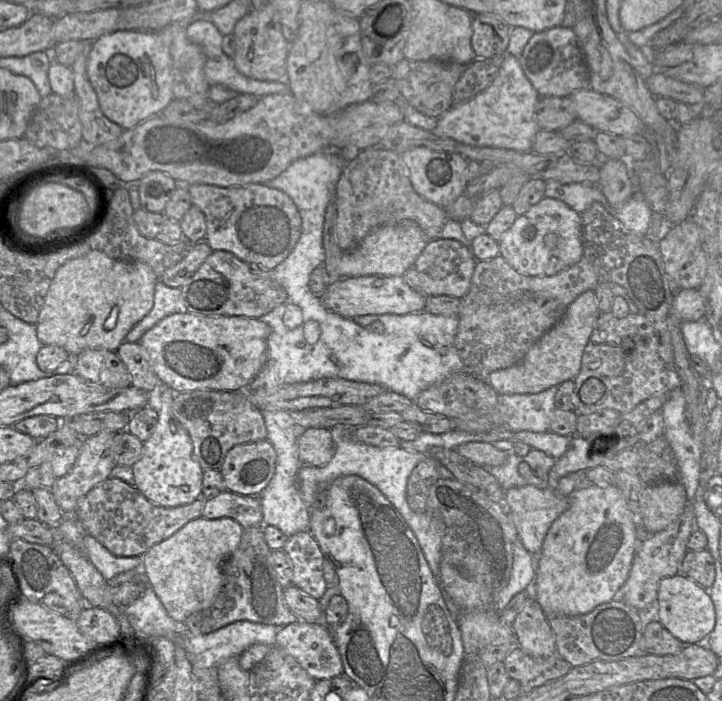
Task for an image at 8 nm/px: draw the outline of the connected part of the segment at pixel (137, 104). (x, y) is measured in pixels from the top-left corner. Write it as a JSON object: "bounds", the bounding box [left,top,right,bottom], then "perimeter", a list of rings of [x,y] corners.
{"bounds":[87,25,174,130],"perimeter":[[[168,25],[158,31],[118,30],[105,34],[91,43],[87,60],[87,75],[96,92],[103,114],[123,130],[159,115],[174,99],[173,63],[170,54],[172,29]]]}

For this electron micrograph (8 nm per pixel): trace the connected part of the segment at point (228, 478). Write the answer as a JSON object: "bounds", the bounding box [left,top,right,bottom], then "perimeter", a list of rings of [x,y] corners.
{"bounds":[219,439,276,496],"perimeter":[[[267,439],[231,448],[219,469],[226,490],[243,496],[258,496],[271,480],[276,453]]]}

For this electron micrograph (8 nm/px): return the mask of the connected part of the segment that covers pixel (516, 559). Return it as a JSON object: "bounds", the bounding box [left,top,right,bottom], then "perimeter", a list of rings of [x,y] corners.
{"bounds":[497,539,538,611],"perimeter":[[[517,539],[513,545],[513,562],[509,581],[498,594],[497,610],[502,611],[514,595],[525,590],[528,584],[534,583],[537,562],[538,554],[530,554],[523,543]]]}

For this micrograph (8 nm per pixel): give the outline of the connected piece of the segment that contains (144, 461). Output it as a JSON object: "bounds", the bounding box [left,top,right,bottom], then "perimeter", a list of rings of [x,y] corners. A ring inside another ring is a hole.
{"bounds":[131,382,203,508],"perimeter":[[[159,382],[148,394],[148,407],[158,413],[158,422],[151,436],[143,442],[139,460],[131,468],[134,487],[156,506],[173,508],[190,504],[202,496],[203,469],[193,453],[191,438],[173,413],[175,392]]]}

